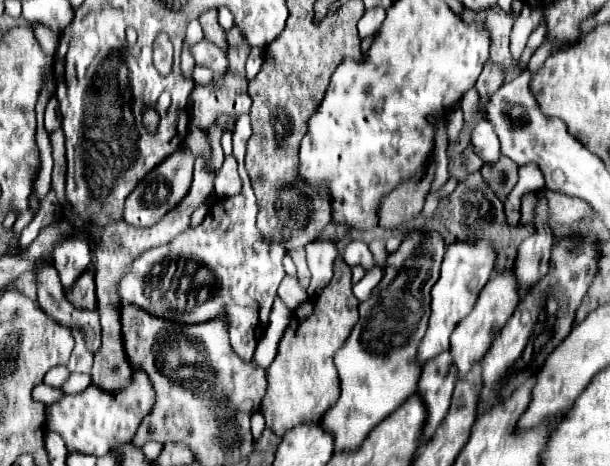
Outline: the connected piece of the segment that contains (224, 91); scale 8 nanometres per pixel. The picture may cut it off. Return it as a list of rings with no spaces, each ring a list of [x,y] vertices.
[[[230,72],[228,76],[214,76],[214,80],[210,84],[196,84],[194,86],[190,95],[190,125],[188,136],[186,136],[186,144],[194,152],[194,156],[206,158],[210,154],[210,146],[206,142],[204,130],[207,130],[213,124],[217,116],[224,114],[238,118],[242,114],[248,114],[252,102],[250,102],[250,96],[246,92],[246,84],[248,84],[246,78],[238,78]]]

